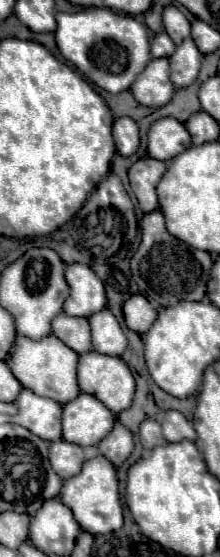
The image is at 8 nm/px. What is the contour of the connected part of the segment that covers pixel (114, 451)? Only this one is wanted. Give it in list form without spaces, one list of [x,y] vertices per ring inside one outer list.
[[[119,421],[115,423],[113,431],[99,443],[99,453],[107,457],[115,467],[119,467],[133,451],[133,435],[127,427],[123,427]]]

